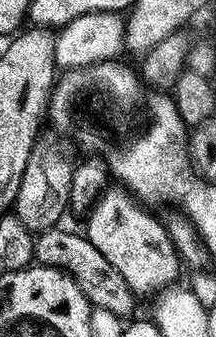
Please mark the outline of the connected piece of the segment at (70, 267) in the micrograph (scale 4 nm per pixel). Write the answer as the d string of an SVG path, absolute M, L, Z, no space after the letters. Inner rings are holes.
M65 226L49 228L34 237L33 253L40 267L60 268L68 273L93 308L109 310L122 320L130 319L135 314L136 293L107 258L91 245L86 235L71 232Z

